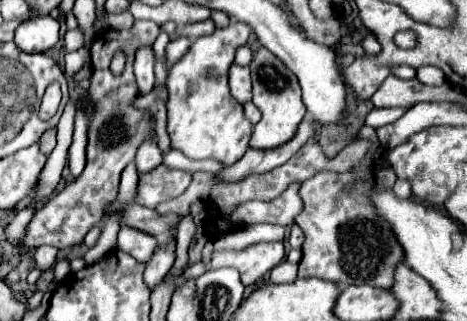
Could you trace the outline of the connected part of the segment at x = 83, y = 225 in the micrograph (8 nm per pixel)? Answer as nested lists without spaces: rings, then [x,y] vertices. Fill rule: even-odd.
[[[135,22],[131,30],[107,30],[99,34],[91,48],[93,60],[93,76],[91,86],[87,90],[87,100],[93,106],[91,122],[89,122],[89,144],[86,147],[86,166],[72,183],[68,184],[51,202],[41,208],[27,226],[27,234],[23,240],[25,250],[33,246],[55,246],[55,248],[71,248],[81,244],[89,228],[99,226],[107,216],[109,206],[117,200],[117,188],[121,172],[127,164],[135,160],[137,148],[155,134],[155,112],[149,108],[139,110],[133,106],[137,94],[137,82],[133,76],[133,56],[137,46],[153,44],[159,34],[159,26],[155,22]],[[115,52],[125,52],[127,64],[123,74],[115,76],[109,70],[111,58]]]

